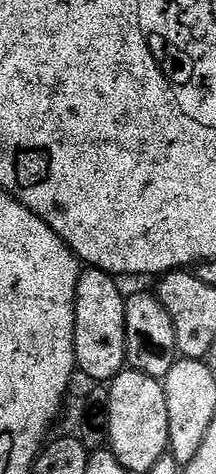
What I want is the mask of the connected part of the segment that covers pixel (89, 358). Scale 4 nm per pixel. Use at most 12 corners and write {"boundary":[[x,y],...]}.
{"boundary":[[81,270],[74,313],[79,374],[104,385],[125,370],[125,292]]}

